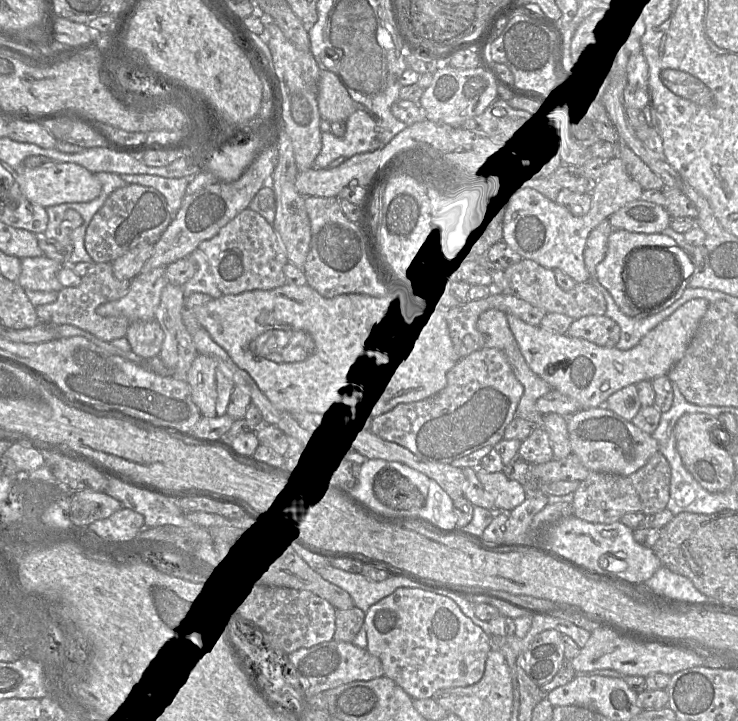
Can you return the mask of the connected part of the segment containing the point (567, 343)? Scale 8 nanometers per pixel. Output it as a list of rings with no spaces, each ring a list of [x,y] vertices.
[[[704,298],[687,301],[629,350],[602,347],[585,339],[557,334],[529,325],[512,314],[507,315],[507,321],[529,368],[552,389],[574,399],[580,409],[586,409],[604,406],[611,394],[630,384],[667,375],[684,356],[709,303]]]

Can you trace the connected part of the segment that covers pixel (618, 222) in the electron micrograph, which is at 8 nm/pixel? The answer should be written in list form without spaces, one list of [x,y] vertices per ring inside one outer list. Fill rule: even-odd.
[[[637,199],[630,201],[614,212],[609,222],[613,229],[636,233],[662,233],[670,225],[670,215],[665,207]]]

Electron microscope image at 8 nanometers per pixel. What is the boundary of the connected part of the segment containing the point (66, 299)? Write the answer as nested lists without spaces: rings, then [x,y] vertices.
[[[96,263],[82,277],[82,282],[78,287],[64,287],[59,291],[55,302],[36,307],[39,322],[46,325],[73,325],[107,342],[126,337],[130,324],[127,318],[103,317],[97,313],[97,309],[105,303],[124,297],[130,288],[130,284],[130,280],[119,280],[114,276],[112,263]]]

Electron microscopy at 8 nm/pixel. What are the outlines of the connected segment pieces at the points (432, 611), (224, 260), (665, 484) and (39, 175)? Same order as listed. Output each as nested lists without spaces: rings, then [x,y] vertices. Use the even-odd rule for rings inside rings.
[[[397,588],[392,594],[373,604],[365,613],[365,628],[367,636],[367,651],[378,657],[383,666],[384,675],[399,685],[412,699],[432,698],[434,693],[441,689],[466,687],[481,680],[485,671],[488,653],[492,650],[491,636],[487,635],[479,626],[467,617],[459,606],[449,597],[421,588]]]
[[[249,207],[242,210],[211,239],[202,241],[200,249],[207,257],[215,283],[223,295],[237,295],[251,290],[271,290],[286,284],[283,267],[288,263],[286,250],[273,226]]]
[[[659,450],[640,469],[628,477],[639,495],[641,511],[645,515],[657,513],[667,507],[671,468]]]
[[[57,163],[43,168],[27,168],[23,166],[19,175],[19,183],[26,198],[45,208],[64,203],[90,202],[99,197],[102,184],[95,173],[74,163]]]

